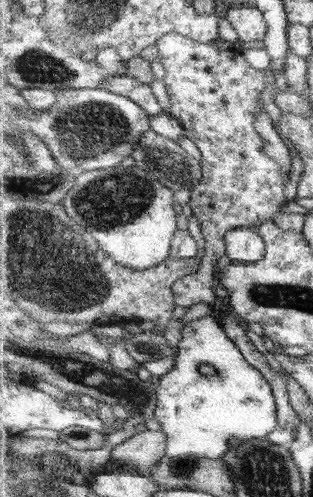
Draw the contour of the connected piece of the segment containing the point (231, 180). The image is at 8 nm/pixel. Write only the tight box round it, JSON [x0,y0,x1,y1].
[157,33,285,308]

